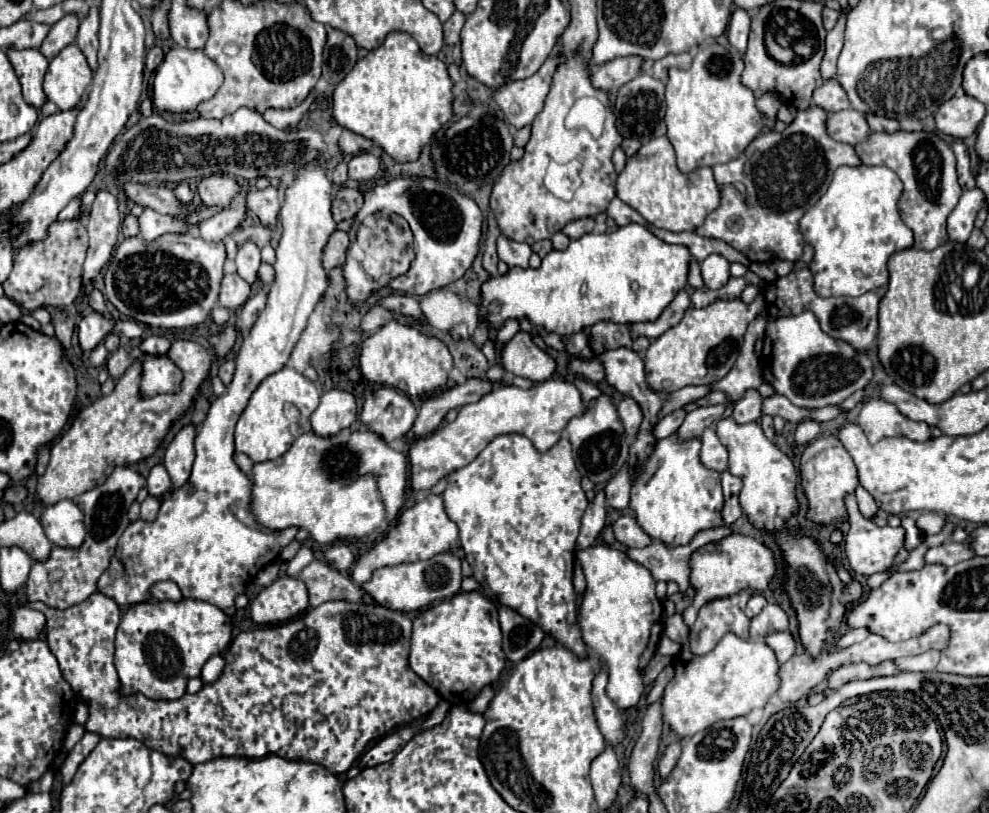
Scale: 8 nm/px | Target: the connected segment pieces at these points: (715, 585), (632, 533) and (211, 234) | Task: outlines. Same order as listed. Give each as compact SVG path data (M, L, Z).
M731 534L729 538L725 538L725 542L703 546L691 558L691 586L697 590L697 594L695 594L693 606L683 614L687 626L693 624L693 620L689 620L689 618L693 618L695 612L705 602L711 602L713 598L733 596L747 588L751 588L753 592L765 592L769 588L775 572L777 572L777 560L775 560L773 550L767 548L763 542L757 542L751 536Z
M619 516L613 522L613 532L615 538L629 548L643 548L651 542L651 538L641 530L641 526L637 526L633 516Z
M231 202L231 208L221 210L213 218L199 224L199 236L215 242L229 236L245 220L245 202Z

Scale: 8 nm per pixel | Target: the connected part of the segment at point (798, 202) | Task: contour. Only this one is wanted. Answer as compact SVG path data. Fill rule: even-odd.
M811 104L805 110L797 110L795 120L783 130L783 134L767 134L765 138L757 136L737 160L731 160L727 164L715 164L713 166L715 182L723 188L721 206L713 214L709 214L695 232L703 238L723 240L725 244L733 246L735 250L739 250L753 262L769 262L771 258L797 262L801 258L801 252L805 246L799 226L797 226L799 218L805 214L805 210L809 206L813 206L817 202L817 198L821 198L821 194L825 194L825 190L833 178L833 172L839 166L861 164L861 160L857 158L851 144L843 144L843 142L829 138L829 134L825 132L825 118L827 118L827 112L823 108ZM733 182L745 184L747 198L743 198L733 188Z

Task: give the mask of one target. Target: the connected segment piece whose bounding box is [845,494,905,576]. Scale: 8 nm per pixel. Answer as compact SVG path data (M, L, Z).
M853 494L845 502L847 502L847 510L849 510L849 532L845 536L845 554L847 554L851 570L857 574L863 574L863 576L871 576L871 574L889 570L893 566L895 554L903 548L905 530L903 528L891 528L891 526L879 528L873 520L863 518L859 508L857 508L857 500Z

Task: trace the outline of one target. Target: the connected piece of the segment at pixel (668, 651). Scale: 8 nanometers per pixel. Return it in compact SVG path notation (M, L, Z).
M665 635L660 638L659 644L657 646L657 653L668 656L668 657L675 657L679 654L681 649L681 645L670 640Z

